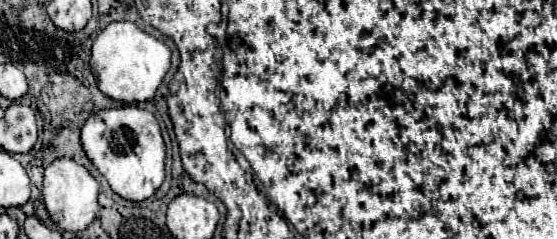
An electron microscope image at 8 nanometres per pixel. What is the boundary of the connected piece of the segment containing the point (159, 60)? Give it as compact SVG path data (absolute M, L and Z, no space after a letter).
M110 22L94 40L90 66L104 96L132 104L152 100L170 70L170 48L156 36L140 30L134 22Z

